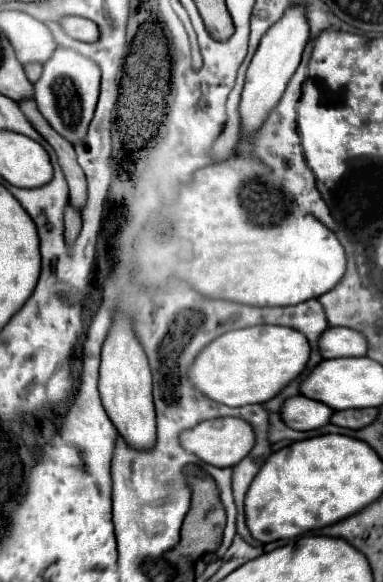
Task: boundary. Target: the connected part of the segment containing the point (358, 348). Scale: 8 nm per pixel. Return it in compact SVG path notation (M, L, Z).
M329 327L319 339L319 351L323 359L337 357L363 357L367 355L367 339L363 333L347 327Z

